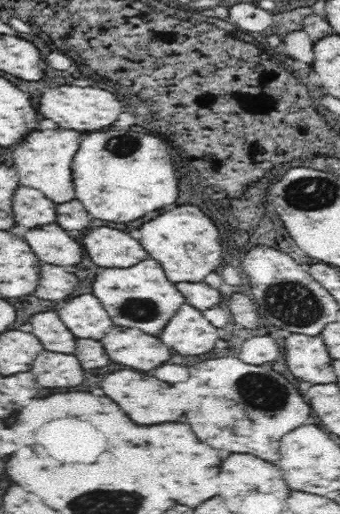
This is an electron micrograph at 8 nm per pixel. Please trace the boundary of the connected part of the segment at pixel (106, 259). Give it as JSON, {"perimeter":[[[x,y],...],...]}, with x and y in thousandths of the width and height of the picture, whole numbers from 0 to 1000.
{"perimeter":[[[285,442],[285,446],[262,449],[244,461],[244,481],[262,492],[268,508],[285,512],[291,519],[391,519],[391,516],[415,512],[415,504],[438,504],[426,484],[379,453],[321,446],[321,442]]]}

